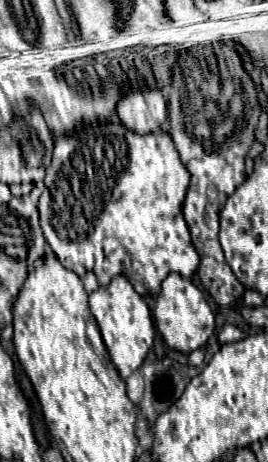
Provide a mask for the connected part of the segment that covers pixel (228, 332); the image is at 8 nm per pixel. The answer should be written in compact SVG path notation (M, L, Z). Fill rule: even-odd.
M226 325L226 327L222 327L218 333L218 341L220 344L236 342L242 339L236 339L236 333L244 333L240 327L234 325Z

